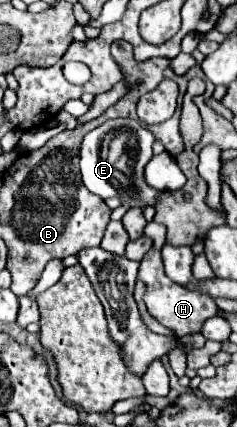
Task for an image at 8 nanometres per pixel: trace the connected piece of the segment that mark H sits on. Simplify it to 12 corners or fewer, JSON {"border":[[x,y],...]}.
{"border":[[160,249],[140,261],[148,313],[176,339],[218,315],[214,299],[166,277]]}

